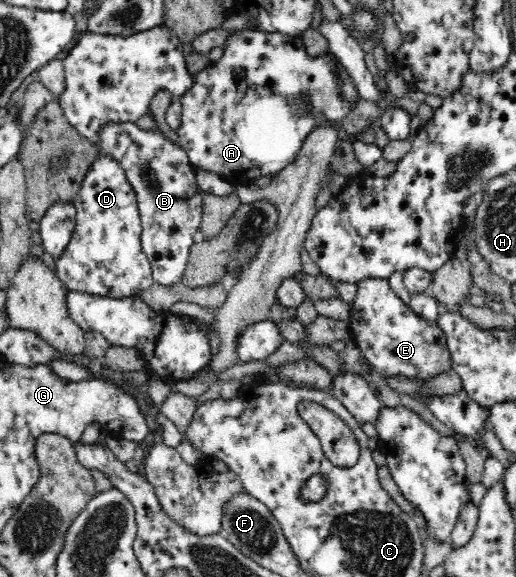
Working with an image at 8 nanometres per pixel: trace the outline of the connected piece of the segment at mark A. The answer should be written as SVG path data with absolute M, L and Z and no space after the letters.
M252 29L239 31L231 35L229 42L225 44L223 57L218 62L215 62L215 64L210 63L203 72L193 75L191 89L188 89L179 96L182 107L182 122L179 128L176 129L178 144L187 152L195 167L200 167L213 174L217 174L233 185L251 182L266 175L277 174L297 158L300 148L303 146L307 134L309 134L309 130L319 125L322 119L327 117L329 121L339 122L348 114L348 108L345 108L344 102L339 99L339 92L337 92L339 88L339 84L336 84L332 69L330 64L326 62L325 56L317 59L310 57L306 53L300 37L296 38L291 35L268 33Z

